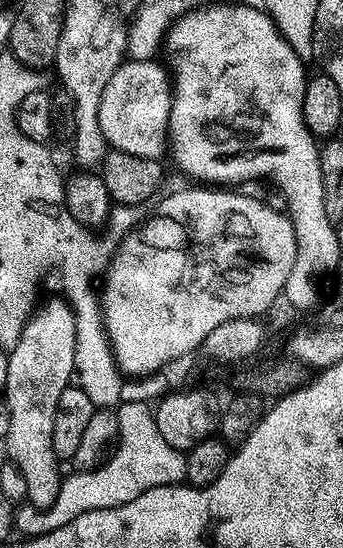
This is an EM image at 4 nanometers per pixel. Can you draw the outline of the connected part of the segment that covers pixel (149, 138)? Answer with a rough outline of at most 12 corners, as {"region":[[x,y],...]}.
{"region":[[123,61],[100,102],[107,147],[163,157],[174,90],[165,65]]}

